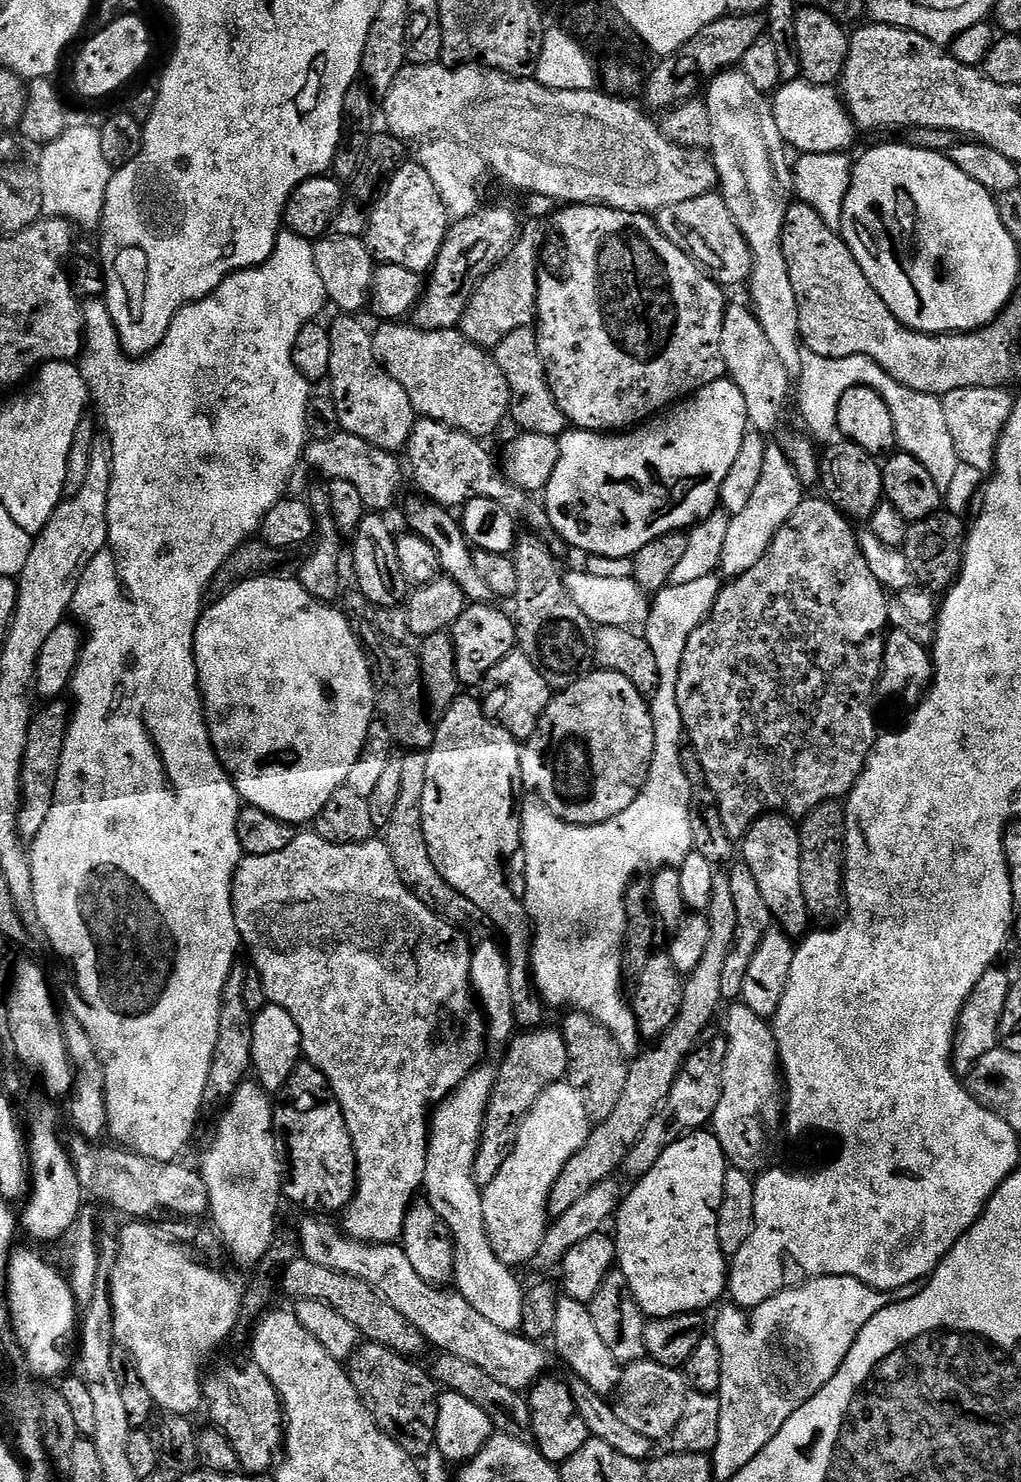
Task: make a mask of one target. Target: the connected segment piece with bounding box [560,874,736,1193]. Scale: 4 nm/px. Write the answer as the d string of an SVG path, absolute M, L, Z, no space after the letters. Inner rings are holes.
M716 874L712 877L712 896L706 905L706 915L712 927L709 941L705 945L705 954L702 960L698 962L698 966L686 976L683 981L684 993L682 994L682 1002L678 1014L674 1018L671 1026L663 1032L659 1038L649 1046L648 1049L637 1051L631 1057L628 1065L628 1077L626 1078L626 1086L622 1086L622 1095L618 1097L618 1104L614 1106L614 1110L610 1110L610 1118L606 1118L601 1124L595 1125L589 1131L586 1142L577 1152L572 1155L566 1162L566 1166L562 1166L562 1174L560 1175L565 1182L572 1180L579 1188L581 1193L590 1191L594 1186L605 1183L610 1172L616 1168L619 1169L624 1163L624 1156L632 1147L634 1142L638 1142L638 1138L642 1134L642 1130L646 1130L646 1122L650 1122L650 1118L659 1110L660 1103L668 1097L670 1090L674 1086L674 1082L680 1077L685 1060L692 1052L697 1044L701 1043L704 1027L712 1020L712 1015L716 1012L716 1007L720 1004L720 987L724 984L724 967L728 964L728 952L730 956L730 945L734 940L734 925L736 923L736 911L734 910L734 898L730 894L730 884L728 876Z

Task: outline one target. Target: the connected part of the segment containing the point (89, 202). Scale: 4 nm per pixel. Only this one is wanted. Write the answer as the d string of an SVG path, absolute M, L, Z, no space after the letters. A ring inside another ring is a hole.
M80 124L70 126L54 142L43 145L39 149L40 161L36 164L36 184L40 187L40 204L44 207L43 215L45 217L60 217L69 222L76 220L85 220L86 223L92 224L101 219L104 211L104 199L108 183L104 180L105 174L110 172L110 166L102 158L102 142L99 131L94 127L87 128L86 125Z

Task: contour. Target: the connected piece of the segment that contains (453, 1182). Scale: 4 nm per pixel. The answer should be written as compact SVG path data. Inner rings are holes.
M479 1067L435 1105L427 1134L422 1192L428 1195L429 1206L444 1219L444 1224L452 1235L455 1291L470 1302L470 1306L478 1310L486 1318L486 1322L515 1333L522 1322L526 1292L523 1287L520 1289L520 1284L512 1273L515 1271L500 1261L495 1247L492 1249L492 1240L484 1229L486 1217L482 1192L473 1177L473 1164L483 1130L484 1114L488 1110L495 1081L496 1071L493 1067Z

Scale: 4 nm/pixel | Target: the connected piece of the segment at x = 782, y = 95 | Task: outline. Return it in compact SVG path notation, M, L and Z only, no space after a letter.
M801 78L793 82L793 84L781 83L776 89L772 100L772 120L776 123L776 128L780 131L780 136L792 148L797 148L797 153L826 154L827 152L843 153L856 140L858 129L855 124L850 121L848 114L842 107L841 101L828 86L819 84L809 84L807 80Z

